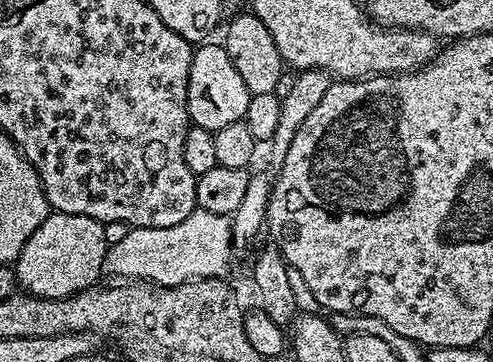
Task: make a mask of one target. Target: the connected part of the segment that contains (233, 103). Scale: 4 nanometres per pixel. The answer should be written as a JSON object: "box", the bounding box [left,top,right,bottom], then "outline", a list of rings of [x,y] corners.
{"box":[187,44,251,131],"outline":[[[200,44],[192,52],[187,88],[187,116],[191,125],[214,131],[246,118],[251,92],[245,87],[241,75],[237,75],[222,44],[211,44]]]}

